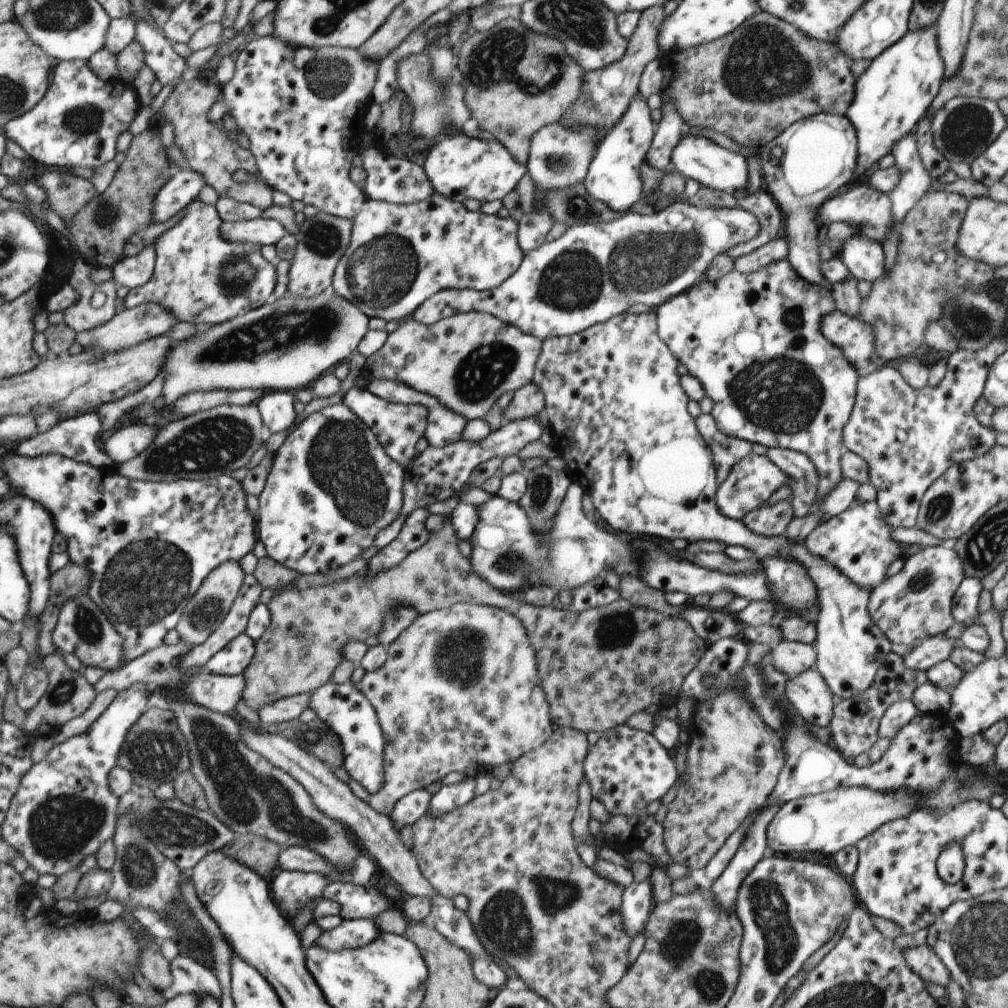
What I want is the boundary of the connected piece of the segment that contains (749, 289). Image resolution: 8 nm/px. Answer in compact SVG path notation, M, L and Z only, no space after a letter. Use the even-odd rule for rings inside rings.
M786 258L776 260L776 262L772 262L772 264L768 264L768 266L752 273L742 274L733 269L716 282L703 280L696 286L690 287L686 292L681 292L667 300L655 310L657 312L657 331L660 338L666 343L676 360L686 366L689 374L700 381L706 392L706 397L710 397L714 402L711 415L714 417L717 427L724 434L746 440L746 442L758 443L768 447L777 446L778 448L795 450L806 454L814 462L818 478L820 478L815 502L824 501L843 479L840 470L840 458L842 454L846 454L849 450L842 442L842 433L854 408L857 382L859 381L858 370L854 368L854 364L850 364L846 360L844 352L838 346L832 344L821 331L821 322L824 316L837 310L832 291L826 290L822 286L816 286L816 284L810 284L808 280L802 280Z

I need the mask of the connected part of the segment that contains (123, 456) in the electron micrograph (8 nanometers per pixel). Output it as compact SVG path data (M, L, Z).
M139 421L113 433L102 447L112 458L114 465L119 466L144 450L150 449L162 431L156 425L152 426Z

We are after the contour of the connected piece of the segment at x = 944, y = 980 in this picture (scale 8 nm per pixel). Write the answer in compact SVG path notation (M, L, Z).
M930 946L908 947L902 948L902 950L904 950L904 960L906 960L908 968L912 968L912 972L916 972L916 976L920 976L920 980L924 980L924 984L948 988L950 974L936 953L932 952Z

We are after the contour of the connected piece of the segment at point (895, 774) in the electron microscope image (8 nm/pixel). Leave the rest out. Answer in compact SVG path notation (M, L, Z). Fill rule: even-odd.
M918 712L890 740L888 749L878 761L868 767L858 768L853 762L844 760L832 745L822 744L820 740L816 740L810 728L806 728L806 724L792 724L784 732L785 763L772 794L756 812L748 815L748 818L740 824L740 828L733 832L720 850L712 856L704 866L705 876L710 880L716 880L724 872L728 862L744 842L750 824L756 820L758 812L768 802L782 804L792 799L830 792L840 787L872 788L880 792L896 792L904 788L920 796L916 804L918 810L954 808L956 804L962 804L966 800L989 801L998 788L996 780L992 780L985 767L974 768L973 764L964 761L960 756L960 745L961 740L947 713Z

